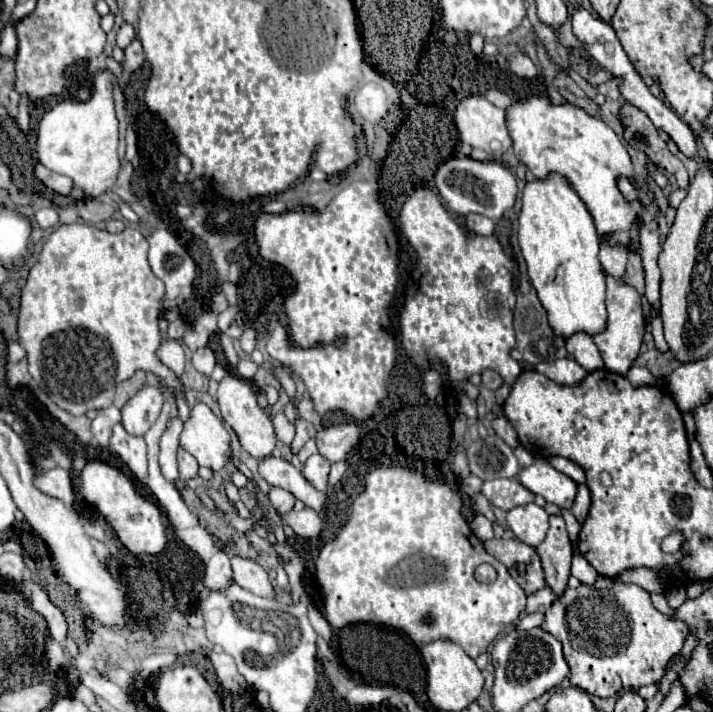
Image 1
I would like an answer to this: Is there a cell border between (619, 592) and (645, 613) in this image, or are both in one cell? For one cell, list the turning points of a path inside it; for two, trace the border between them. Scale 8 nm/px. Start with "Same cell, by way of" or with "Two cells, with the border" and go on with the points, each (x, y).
Same cell, by way of (632, 603)

